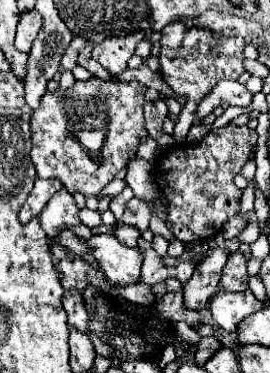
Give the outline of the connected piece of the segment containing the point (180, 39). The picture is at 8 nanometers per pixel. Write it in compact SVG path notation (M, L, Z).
M169 23L161 31L161 75L165 83L179 95L185 97L185 107L179 113L179 125L175 127L175 141L179 145L185 143L189 121L199 105L199 101L219 83L221 79L239 79L239 75L245 71L243 67L243 49L245 43L239 37L225 37L225 35L215 35L213 31L203 31L199 27L187 29L183 23Z

